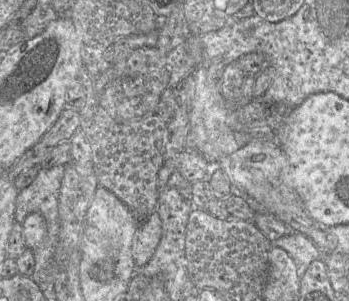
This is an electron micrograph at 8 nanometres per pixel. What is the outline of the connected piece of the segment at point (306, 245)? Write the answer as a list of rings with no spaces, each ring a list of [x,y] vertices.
[[[296,231],[271,242],[272,246],[282,248],[293,258],[300,277],[303,276],[313,261],[323,258],[323,252],[314,242]]]

